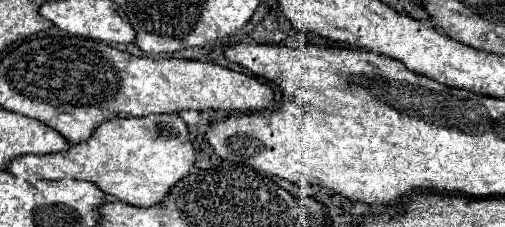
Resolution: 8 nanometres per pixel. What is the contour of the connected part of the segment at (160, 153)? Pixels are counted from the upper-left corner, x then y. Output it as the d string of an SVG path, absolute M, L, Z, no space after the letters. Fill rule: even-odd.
M151 114L143 118L111 118L97 126L97 130L83 142L71 144L57 154L27 154L19 156L19 162L33 174L45 180L59 180L71 176L97 184L105 194L131 206L159 204L165 194L183 176L187 176L195 164L193 146L189 142L187 124L177 114Z

